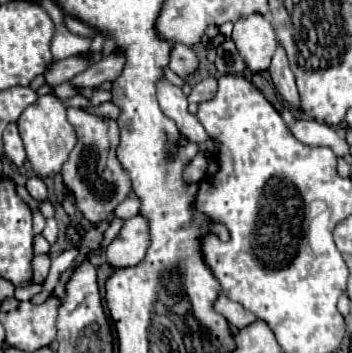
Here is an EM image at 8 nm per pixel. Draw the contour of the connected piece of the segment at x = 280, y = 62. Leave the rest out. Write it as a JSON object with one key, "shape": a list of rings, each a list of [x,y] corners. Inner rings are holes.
{"shape":[[[278,44],[278,48],[276,48],[276,54],[274,54],[274,58],[272,58],[272,64],[270,64],[268,72],[270,72],[270,76],[272,76],[272,82],[274,82],[276,90],[278,90],[280,96],[290,104],[290,108],[300,110],[300,96],[298,96],[296,84],[294,84],[294,74],[292,74],[292,70],[290,70],[288,56],[286,56],[282,44]]]}

